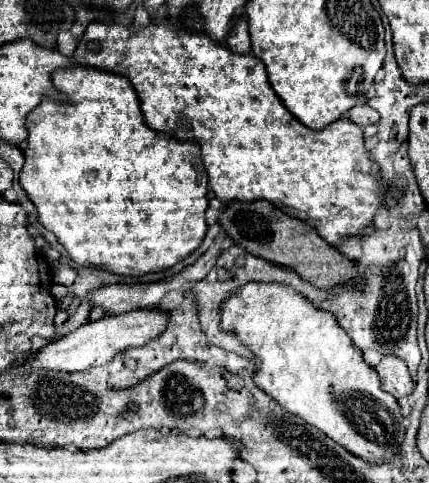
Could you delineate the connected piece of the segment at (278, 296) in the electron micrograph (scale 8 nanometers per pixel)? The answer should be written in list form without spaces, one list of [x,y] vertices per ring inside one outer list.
[[[250,280],[222,302],[220,328],[228,334],[234,334],[254,354],[254,384],[262,388],[272,400],[276,400],[284,410],[300,416],[310,426],[316,426],[328,438],[344,446],[348,452],[368,462],[388,460],[398,452],[406,430],[400,406],[392,394],[380,388],[376,370],[364,362],[356,348],[352,348],[350,336],[336,324],[336,318],[330,312],[312,308],[312,304],[308,304],[308,300],[304,300],[304,296],[300,296],[300,292],[290,286]]]

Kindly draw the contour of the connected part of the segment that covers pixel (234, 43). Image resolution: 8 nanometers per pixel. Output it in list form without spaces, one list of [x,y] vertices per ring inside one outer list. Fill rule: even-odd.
[[[246,16],[238,18],[238,22],[234,24],[234,28],[230,30],[230,34],[226,38],[226,46],[232,52],[238,52],[238,54],[248,54],[250,52],[250,36],[248,36]]]

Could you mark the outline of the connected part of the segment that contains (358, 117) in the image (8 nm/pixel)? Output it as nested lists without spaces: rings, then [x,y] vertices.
[[[354,106],[346,112],[348,120],[352,120],[358,126],[366,126],[366,124],[376,124],[378,122],[378,112],[370,106]]]

